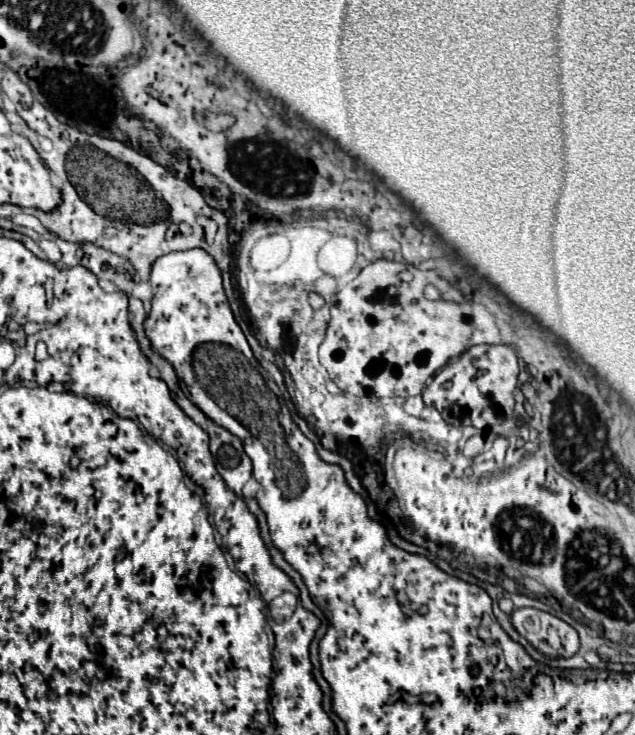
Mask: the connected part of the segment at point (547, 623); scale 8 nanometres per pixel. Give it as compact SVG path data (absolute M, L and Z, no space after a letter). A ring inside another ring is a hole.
M518 608L512 614L512 626L548 658L570 658L578 652L578 632L548 612Z

